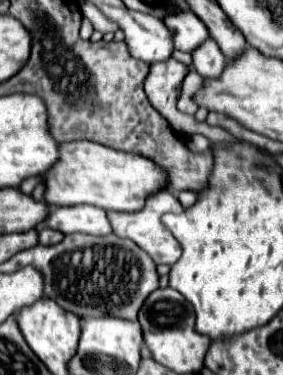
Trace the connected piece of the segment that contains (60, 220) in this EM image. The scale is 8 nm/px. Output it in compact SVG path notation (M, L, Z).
M89 205L53 207L49 219L43 225L47 225L49 229L57 229L63 235L87 233L87 235L103 237L113 233L107 213L101 211L99 207L89 207Z

